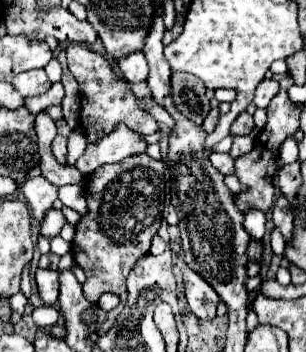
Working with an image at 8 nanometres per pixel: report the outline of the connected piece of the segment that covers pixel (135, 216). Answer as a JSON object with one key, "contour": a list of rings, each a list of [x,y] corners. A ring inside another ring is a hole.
{"contour":[[[144,153],[128,157],[120,163],[100,165],[86,175],[84,193],[88,213],[76,225],[72,255],[82,267],[86,281],[83,292],[88,301],[98,301],[102,293],[110,291],[120,297],[119,305],[108,313],[106,321],[98,326],[97,334],[104,335],[116,323],[126,305],[126,277],[138,259],[150,253],[150,243],[160,229],[164,215],[164,165]]]}

